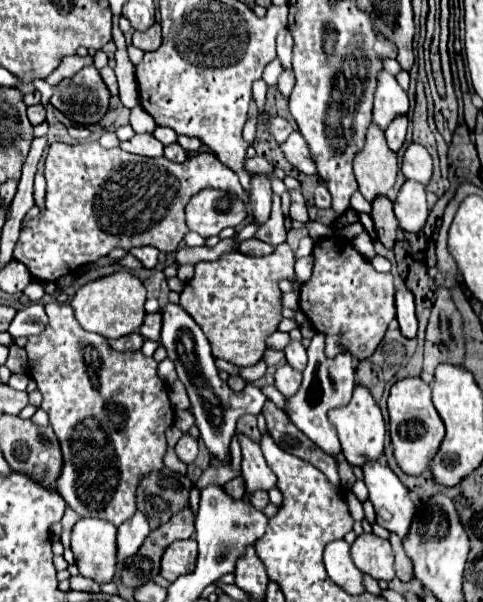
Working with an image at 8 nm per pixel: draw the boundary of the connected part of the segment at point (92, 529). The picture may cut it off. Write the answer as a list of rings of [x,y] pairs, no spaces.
[[[81,518],[71,532],[71,550],[81,576],[109,582],[117,568],[117,528],[101,518]]]

